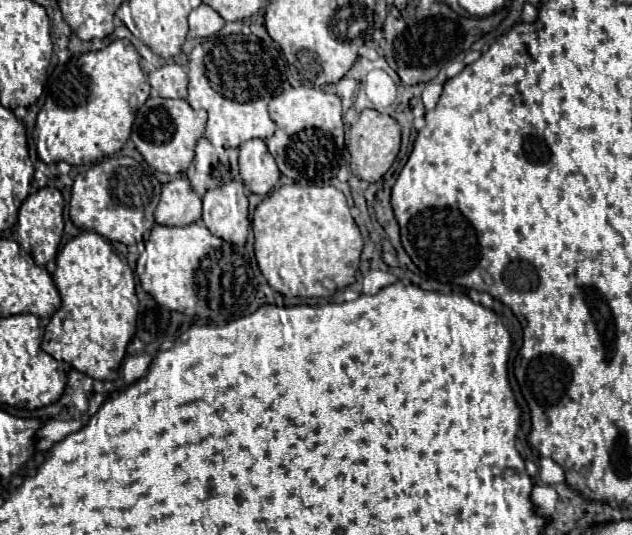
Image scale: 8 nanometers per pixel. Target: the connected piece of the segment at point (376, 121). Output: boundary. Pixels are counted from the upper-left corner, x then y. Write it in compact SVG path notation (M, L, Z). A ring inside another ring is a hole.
M362 110L360 118L356 124L352 124L350 128L350 144L348 144L352 162L352 174L366 180L366 182L378 182L386 170L392 166L394 158L398 156L400 150L400 124L388 116L388 114L380 114L376 110Z

